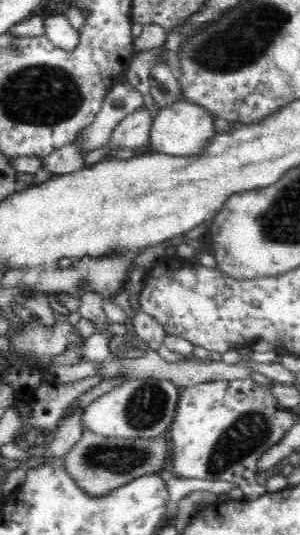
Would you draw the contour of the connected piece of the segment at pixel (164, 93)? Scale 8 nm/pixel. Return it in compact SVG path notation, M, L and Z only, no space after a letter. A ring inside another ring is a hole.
M154 66L150 72L150 95L158 109L165 108L180 99L183 90L179 80L174 78L170 66Z

